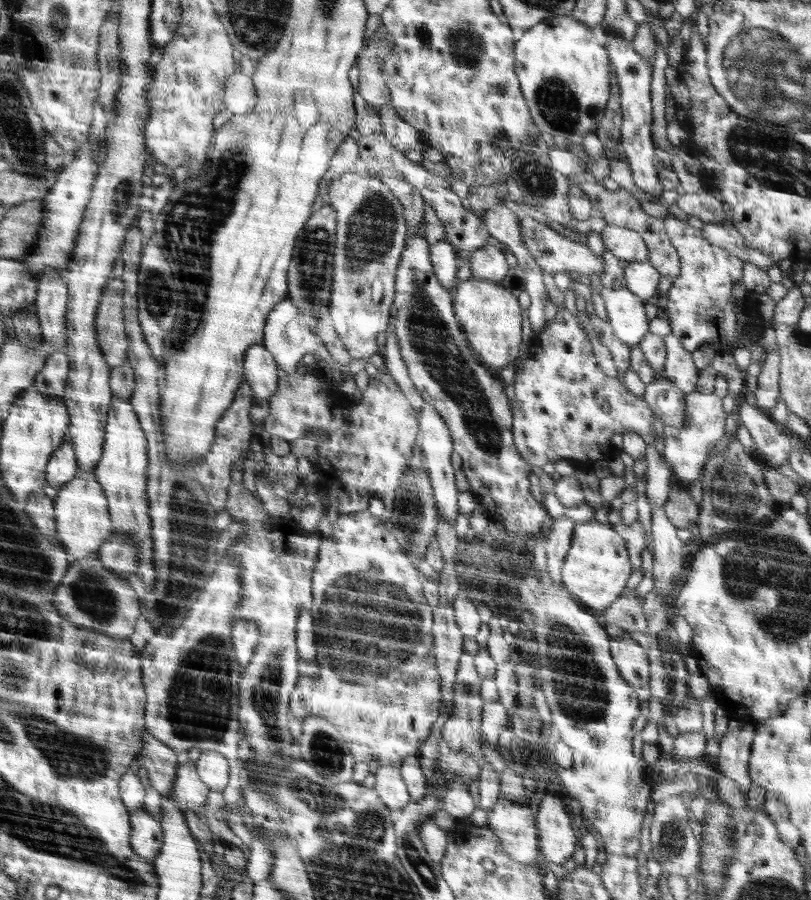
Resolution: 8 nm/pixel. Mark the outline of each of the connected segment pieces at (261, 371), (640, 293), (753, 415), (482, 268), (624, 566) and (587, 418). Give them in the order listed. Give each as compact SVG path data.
M261 342L255 344L246 354L246 372L244 381L251 385L254 392L254 407L251 408L251 420L255 425L264 424L271 412L269 404L271 396L276 392L278 382L278 370L276 370L275 358Z
M648 261L630 263L623 273L632 293L641 300L654 301L658 296L661 273Z
M739 400L742 426L747 428L756 448L769 466L781 469L787 464L792 444L788 432L772 421L768 411Z
M492 245L471 251L471 271L474 277L499 283L510 273L502 250Z
M596 520L577 523L573 530L572 544L567 552L561 575L564 588L570 591L586 607L601 615L616 598L623 594L628 576L632 574L626 554L624 539L614 532L614 526Z
M564 307L562 309L558 308L554 321L547 324L534 340L536 343L536 354L532 353L532 357L524 361L522 369L520 369L519 374L516 375L514 381L515 399L512 401L515 413L514 430L516 448L519 449L523 457L532 464L535 464L535 466L541 467L544 466L544 464L548 464L548 462L555 463L560 460L560 458L570 458L570 462L573 460L600 460L600 458L604 458L604 454L606 454L608 448L610 448L610 438L612 438L612 434L624 434L624 430L626 430L626 432L635 432L640 435L646 444L656 442L655 430L652 429L652 415L654 415L652 409L648 406L648 403L643 397L636 398L634 394L630 394L630 391L626 392L626 387L622 386L622 384L618 382L618 379L614 380L614 378L608 378L608 376L604 374L604 371L598 368L598 364L596 364L596 360L594 360L594 354L592 354L592 346L590 346L586 334L580 330L580 326L576 324L574 316L570 314L568 309Z

